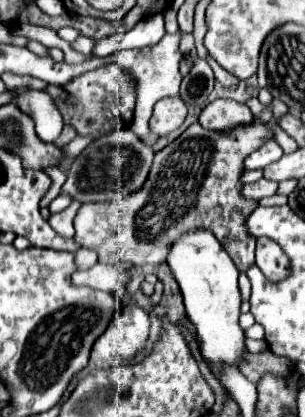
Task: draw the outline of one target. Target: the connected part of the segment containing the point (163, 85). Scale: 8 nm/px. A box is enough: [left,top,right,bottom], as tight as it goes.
[107,34,182,140]

